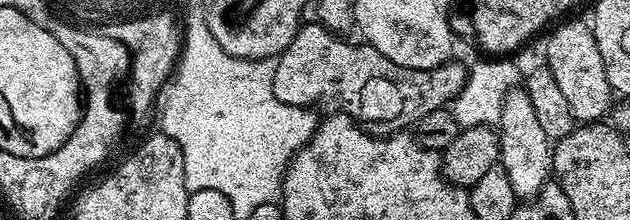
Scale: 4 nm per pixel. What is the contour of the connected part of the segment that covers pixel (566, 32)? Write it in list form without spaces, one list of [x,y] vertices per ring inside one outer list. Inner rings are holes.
[[[560,21],[546,35],[548,38],[545,66],[553,72],[553,80],[557,80],[565,100],[569,100],[569,108],[573,108],[576,123],[599,124],[608,117],[613,106],[613,91],[605,76],[605,60],[601,60],[601,48],[597,48],[594,29],[588,23],[586,26],[583,22],[571,21]]]

